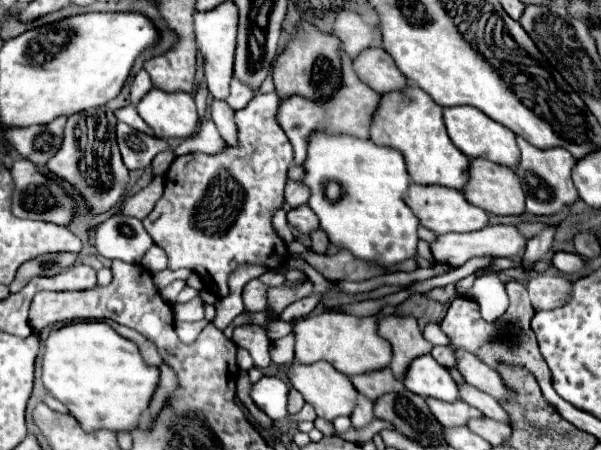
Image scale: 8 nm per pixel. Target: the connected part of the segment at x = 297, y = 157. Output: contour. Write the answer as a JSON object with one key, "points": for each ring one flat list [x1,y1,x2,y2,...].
{"points":[[344,54,344,60,342,60,342,76,344,76,344,84,342,84,340,92,336,92,338,96,332,96,332,100,328,100,324,104,312,104,310,100,292,98,292,96,288,100,282,100,282,104,280,104,278,120,280,120,280,126,284,128,290,144,294,146,294,162,298,166,302,166,306,160,308,140,310,140,312,132,348,134,348,136,356,136,356,138,370,136,372,116,376,114,382,96,378,92,374,92,372,88,368,88,368,84,364,84,356,76,356,72,352,68,352,60,348,58,348,54]]}

